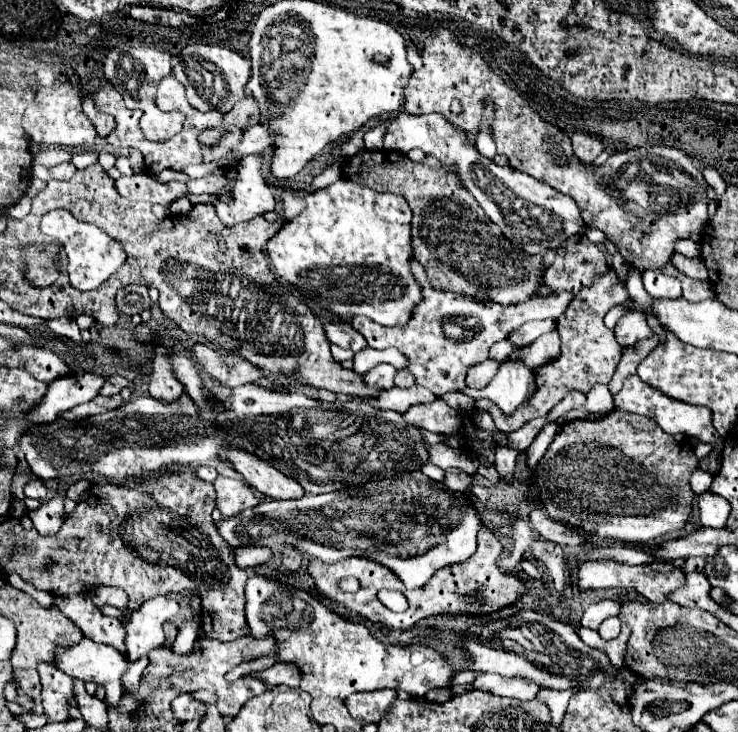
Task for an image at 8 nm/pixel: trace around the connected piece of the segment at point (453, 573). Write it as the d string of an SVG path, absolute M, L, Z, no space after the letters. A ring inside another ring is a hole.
M486 525L480 527L480 531L478 531L478 545L482 545L482 547L476 549L476 553L470 559L438 569L438 573L434 573L432 579L424 587L412 589L412 591L404 589L402 581L388 567L382 567L382 563L374 563L372 559L362 559L362 557L350 557L350 559L342 559L338 563L330 563L330 565L312 557L310 565L308 565L308 573L314 577L314 583L320 593L324 593L328 599L336 601L338 605L346 607L348 611L352 611L352 613L362 611L362 617L366 617L368 621L381 623L392 629L408 629L414 623L418 623L420 619L432 617L432 615L462 615L462 613L490 615L494 611L514 605L518 601L518 597L522 597L526 593L526 585L524 585L522 577L500 571L498 557L502 555L502 543ZM348 575L356 577L362 583L362 589L358 589L355 593L340 591L338 581ZM382 587L400 589L404 593L404 597L408 599L410 607L404 613L394 613L394 611L386 609L384 605L380 605L376 593Z

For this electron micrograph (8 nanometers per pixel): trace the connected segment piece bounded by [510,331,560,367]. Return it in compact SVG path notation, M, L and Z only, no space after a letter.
M558 331L546 333L538 337L530 347L514 351L510 357L520 357L530 367L540 367L542 363L550 363L560 355L560 335Z

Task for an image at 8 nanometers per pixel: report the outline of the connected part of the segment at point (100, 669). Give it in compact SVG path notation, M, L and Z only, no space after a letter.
M82 639L78 645L70 647L68 651L66 649L58 649L58 661L56 661L56 667L60 671L64 671L66 675L70 677L76 677L76 679L82 679L82 681L94 681L98 685L104 685L106 689L106 701L110 705L118 703L118 699L122 697L122 675L126 673L126 657L110 647L110 645L102 645L102 643L94 643L92 639Z

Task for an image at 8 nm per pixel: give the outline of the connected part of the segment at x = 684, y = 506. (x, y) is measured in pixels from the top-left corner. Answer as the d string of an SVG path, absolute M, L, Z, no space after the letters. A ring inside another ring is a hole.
M614 409L602 419L564 423L534 467L534 485L552 519L562 519L588 535L646 543L674 535L686 525L696 497L688 479L696 465L688 437L666 435L652 419Z

